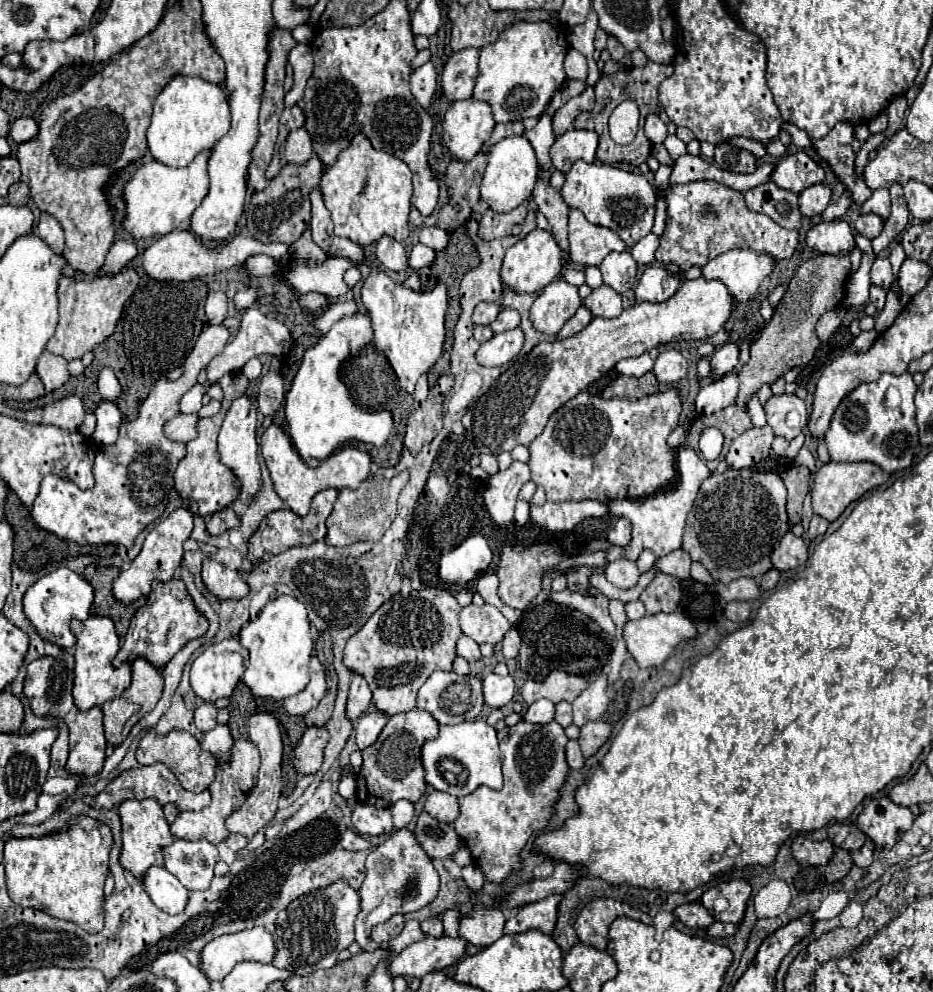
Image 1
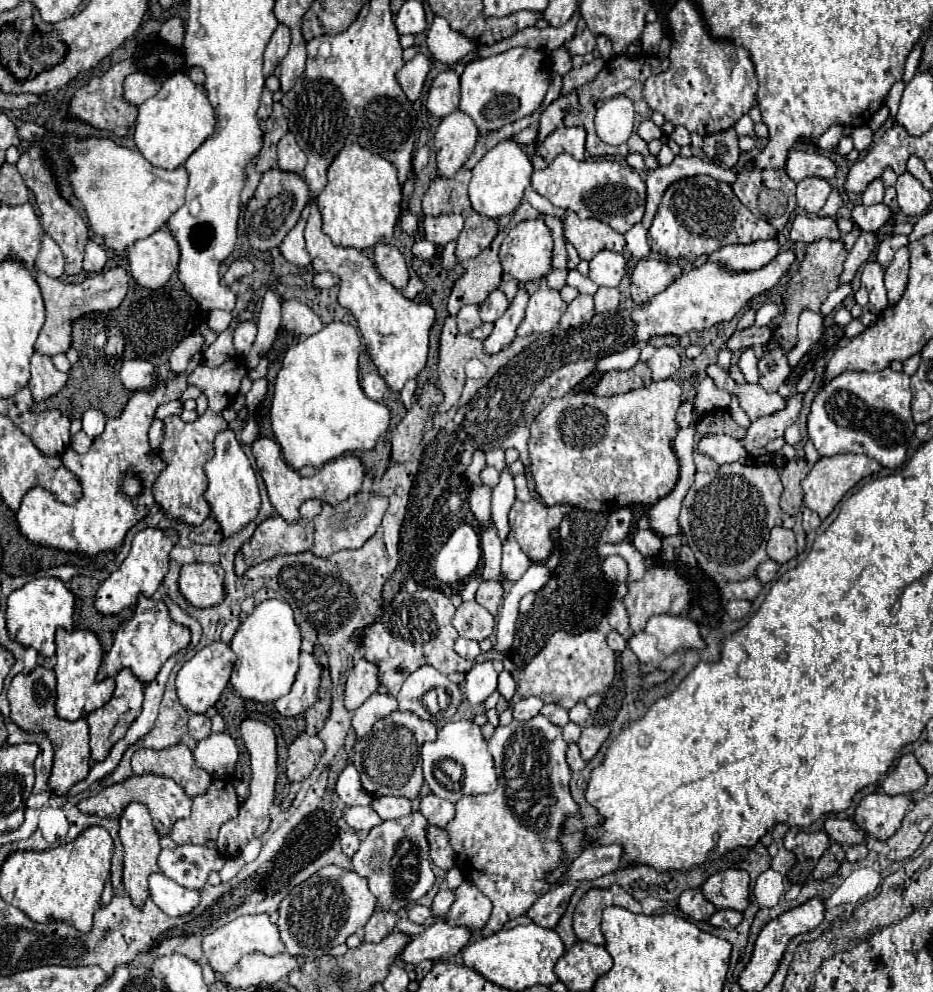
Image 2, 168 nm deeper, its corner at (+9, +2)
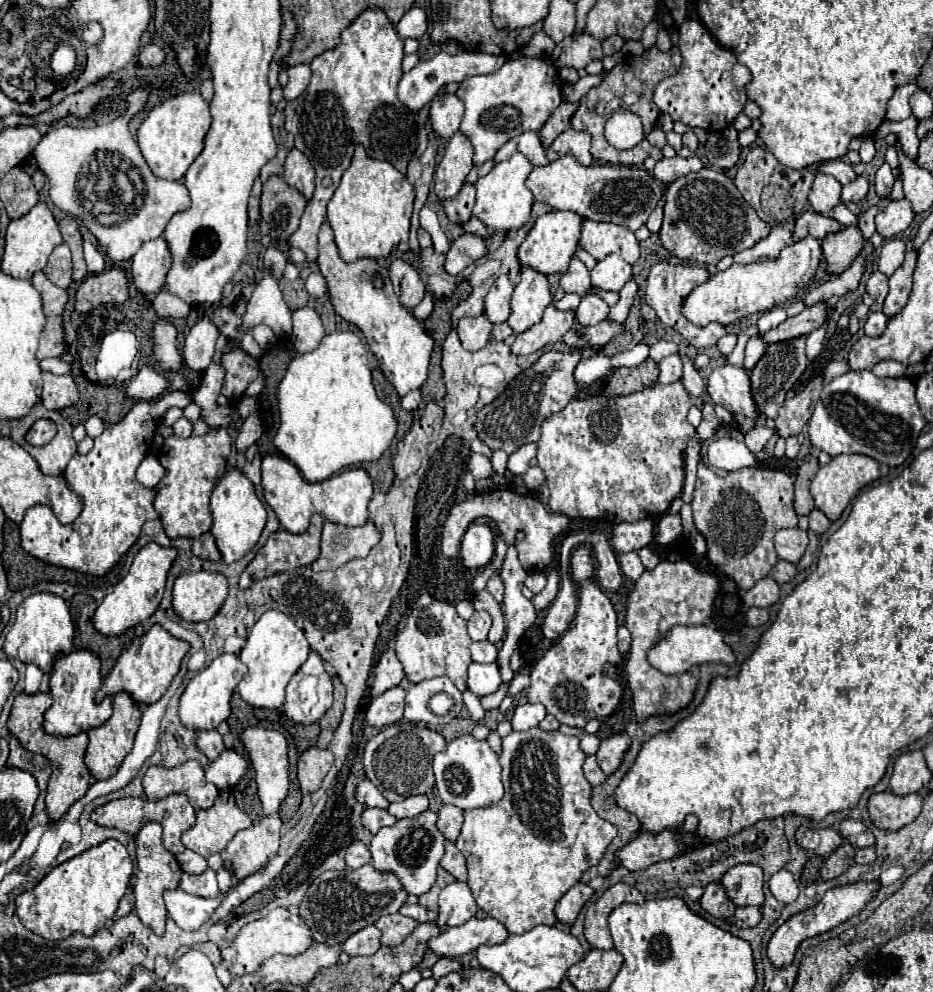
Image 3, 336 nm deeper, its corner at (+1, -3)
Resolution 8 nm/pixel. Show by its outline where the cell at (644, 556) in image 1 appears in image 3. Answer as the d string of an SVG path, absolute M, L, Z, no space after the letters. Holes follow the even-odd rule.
M665 514L659 524L657 524L657 534L655 534L655 542L657 544L669 544L675 538L679 538L683 532L681 526L681 516L679 514Z

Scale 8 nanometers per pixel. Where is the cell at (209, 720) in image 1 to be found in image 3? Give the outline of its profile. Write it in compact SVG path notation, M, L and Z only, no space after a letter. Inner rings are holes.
M203 730L203 732L199 732L199 736L197 736L197 746L199 746L199 750L207 756L209 762L217 760L217 758L221 756L221 752L225 750L223 738L221 738L221 734L219 734L217 730Z

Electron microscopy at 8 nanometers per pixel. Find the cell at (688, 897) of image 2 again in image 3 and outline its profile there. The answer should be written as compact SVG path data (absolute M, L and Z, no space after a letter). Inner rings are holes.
M713 882L713 884L707 884L705 886L705 892L701 896L701 906L703 910L707 910L711 916L715 918L731 918L733 912L735 912L735 904L727 898L725 894L725 888L719 884L719 882Z

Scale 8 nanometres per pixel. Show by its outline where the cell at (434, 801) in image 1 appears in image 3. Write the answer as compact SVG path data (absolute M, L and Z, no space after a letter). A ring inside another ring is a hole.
M441 806L437 826L447 840L455 842L459 838L461 826L463 826L463 810L457 806Z

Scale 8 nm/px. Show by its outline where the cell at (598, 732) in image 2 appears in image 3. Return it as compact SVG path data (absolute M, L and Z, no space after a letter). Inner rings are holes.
M615 734L607 740L601 740L599 752L597 752L597 762L607 776L613 774L621 766L623 756L629 750L629 746L631 746L631 738L627 734Z

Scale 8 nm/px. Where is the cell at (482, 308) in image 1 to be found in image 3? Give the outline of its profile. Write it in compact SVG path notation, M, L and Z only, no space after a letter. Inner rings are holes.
M485 314L475 316L475 318L463 318L463 322L459 322L459 326L457 326L463 348L469 352L477 352L477 350L485 348L489 344L491 328L493 328L493 324L489 322L489 318Z

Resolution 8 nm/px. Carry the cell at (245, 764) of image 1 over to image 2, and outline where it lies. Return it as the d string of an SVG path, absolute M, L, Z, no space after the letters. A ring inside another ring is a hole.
M215 779L211 787L193 799L193 811L187 819L179 819L171 829L171 839L177 845L205 845L217 839L219 827L237 817L239 801L235 787L229 781Z

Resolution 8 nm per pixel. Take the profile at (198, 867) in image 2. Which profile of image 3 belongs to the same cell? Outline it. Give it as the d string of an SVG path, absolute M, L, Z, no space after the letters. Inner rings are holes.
M211 868L205 870L205 872L199 874L199 876L183 874L179 888L185 890L187 894L195 894L195 896L201 896L201 898L217 898L217 896L221 894L221 892L219 892L219 886L217 886L215 872L213 872Z

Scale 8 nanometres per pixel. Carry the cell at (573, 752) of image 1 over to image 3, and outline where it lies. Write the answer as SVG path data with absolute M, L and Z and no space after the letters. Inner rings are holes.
M587 756L585 764L583 764L583 770L585 770L585 778L591 782L591 786L599 786L599 784L603 784L607 780L607 776L599 768L595 756Z

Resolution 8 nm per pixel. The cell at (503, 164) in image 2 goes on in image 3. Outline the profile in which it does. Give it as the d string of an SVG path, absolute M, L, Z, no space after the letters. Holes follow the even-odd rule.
M513 154L509 160L495 164L487 176L481 176L475 182L477 200L475 200L473 216L479 218L487 228L493 228L495 232L523 228L531 216L531 206L535 202L535 196L525 186L525 178L531 172L531 168L533 168L531 162L523 154Z

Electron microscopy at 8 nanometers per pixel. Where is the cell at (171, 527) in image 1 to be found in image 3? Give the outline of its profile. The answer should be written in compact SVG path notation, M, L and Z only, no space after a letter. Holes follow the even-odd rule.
M149 542L145 548L141 548L129 568L129 574L121 582L117 582L113 592L109 592L103 598L103 602L97 606L95 616L93 616L95 630L101 632L103 636L121 636L129 628L133 628L137 624L145 624L147 618L153 616L153 612L157 610L157 606L163 598L167 572L171 568L175 556L177 556L175 548L163 548L155 542Z

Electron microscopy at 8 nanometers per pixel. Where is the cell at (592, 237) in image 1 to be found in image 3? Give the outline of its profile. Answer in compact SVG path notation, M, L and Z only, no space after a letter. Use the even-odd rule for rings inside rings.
M585 220L579 246L595 260L603 260L607 254L617 254L625 262L633 264L639 258L639 242L635 234L629 228L611 222Z

